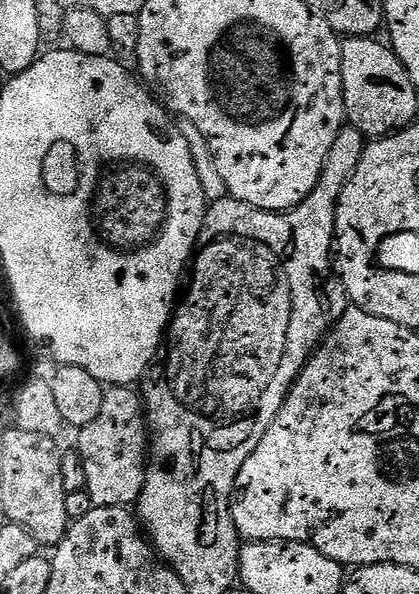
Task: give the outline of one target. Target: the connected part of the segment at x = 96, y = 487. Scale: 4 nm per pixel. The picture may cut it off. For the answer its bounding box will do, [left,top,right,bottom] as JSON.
[79,386,149,506]

